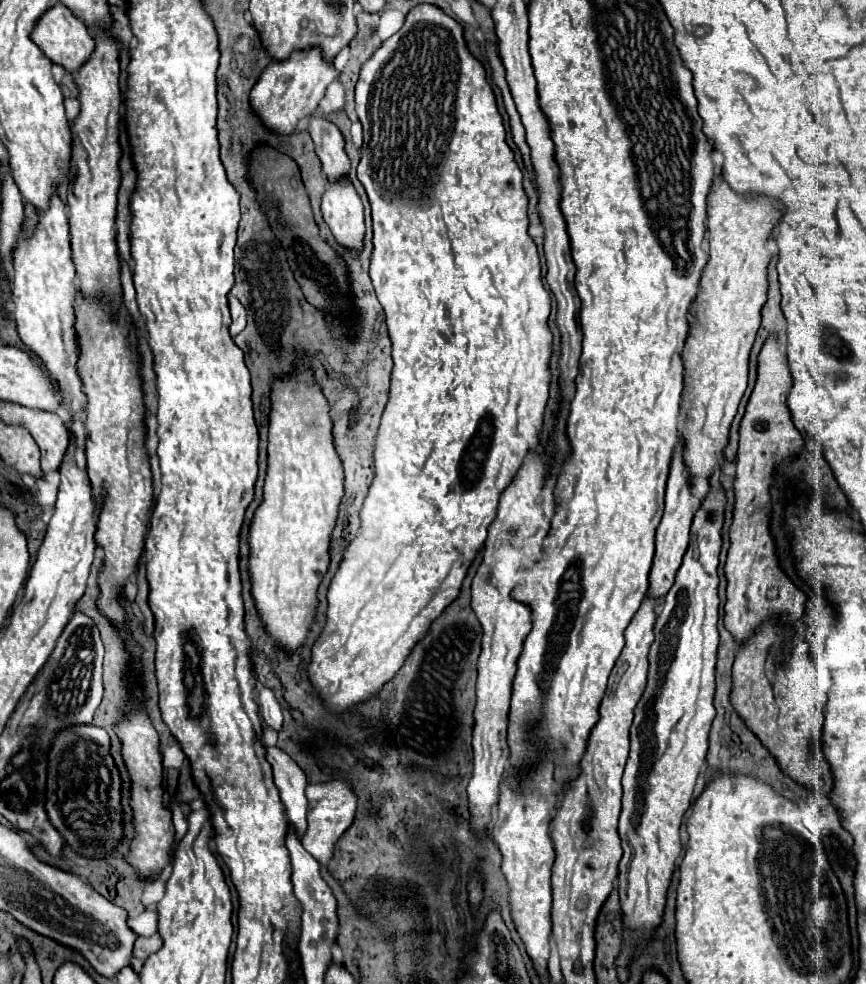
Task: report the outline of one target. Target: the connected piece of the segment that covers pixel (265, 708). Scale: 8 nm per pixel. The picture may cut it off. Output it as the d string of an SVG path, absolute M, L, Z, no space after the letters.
M262 688L258 702L260 702L260 710L262 710L264 722L266 722L270 728L280 730L280 728L282 728L282 710L280 710L280 704L276 702L272 690Z

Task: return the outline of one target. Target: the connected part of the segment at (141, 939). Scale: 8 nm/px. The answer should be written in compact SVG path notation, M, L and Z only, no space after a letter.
M152 934L152 936L138 936L136 938L136 944L134 944L134 958L136 958L136 964L140 964L142 960L146 960L150 954L158 952L162 946L162 938L160 934Z

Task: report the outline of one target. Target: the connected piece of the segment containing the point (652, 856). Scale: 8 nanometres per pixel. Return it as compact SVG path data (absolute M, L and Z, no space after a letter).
M712 482L708 494L704 496L698 512L694 514L692 530L690 530L690 546L684 554L684 562L676 574L676 582L670 592L662 600L662 610L658 614L654 632L656 640L650 650L650 672L648 684L642 700L634 710L634 722L630 728L630 758L624 770L622 786L622 814L618 834L622 838L624 856L620 860L620 904L624 912L624 928L626 936L636 942L640 936L648 936L656 924L660 924L666 890L676 868L676 860L680 856L680 824L684 812L692 804L692 792L696 786L696 778L706 760L708 752L708 732L710 724L716 716L714 710L714 692L716 692L716 662L718 662L718 556L722 548L722 526L724 526L724 508L726 494L720 482Z

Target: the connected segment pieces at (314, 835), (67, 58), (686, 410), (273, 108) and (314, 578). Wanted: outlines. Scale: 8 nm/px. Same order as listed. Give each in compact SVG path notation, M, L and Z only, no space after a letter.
M326 782L326 784L306 786L306 798L308 798L308 828L302 836L302 846L318 860L320 866L326 866L328 860L332 858L336 840L354 820L356 796L344 782Z
M56 4L52 10L48 10L36 24L36 30L32 32L32 40L38 44L38 48L42 48L42 52L56 64L64 66L68 72L76 74L82 64L86 64L88 56L92 56L96 42L88 30L88 26L78 20L64 4Z
M722 176L714 180L714 192L708 196L708 236L710 236L710 258L700 280L700 292L690 308L694 320L690 320L690 336L684 346L684 366L686 366L686 388L682 396L682 426L684 434L684 460L688 466L688 474L710 478L714 468L722 458L722 450L728 444L730 422L736 416L736 408L746 390L748 380L748 354L754 344L756 330L760 326L760 310L766 302L766 266L770 262L770 252L764 248L764 240L772 234L780 212L776 210L772 200L756 198L746 200L744 196L730 190Z
M320 48L294 50L286 60L274 60L266 66L260 80L252 88L252 108L264 120L264 124L280 134L296 130L298 120L310 116L326 94L326 88L340 78L340 70L334 62L326 62Z
M288 376L288 380L276 380L270 394L272 408L268 424L268 472L262 502L256 508L248 530L248 574L260 622L276 644L284 644L288 652L296 652L316 624L318 586L330 566L330 538L336 528L340 502L344 498L344 468L332 442L330 408L328 400L324 400L324 392L320 392L320 384L312 384L308 376Z

